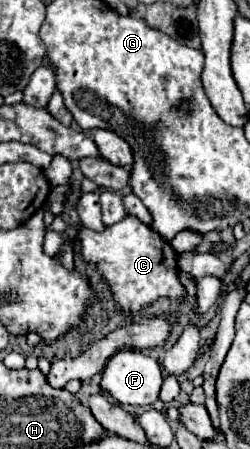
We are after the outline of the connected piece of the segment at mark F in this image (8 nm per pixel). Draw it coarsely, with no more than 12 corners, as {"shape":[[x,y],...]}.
{"shape":[[116,352],[102,390],[120,404],[150,406],[162,388],[158,360]]}

